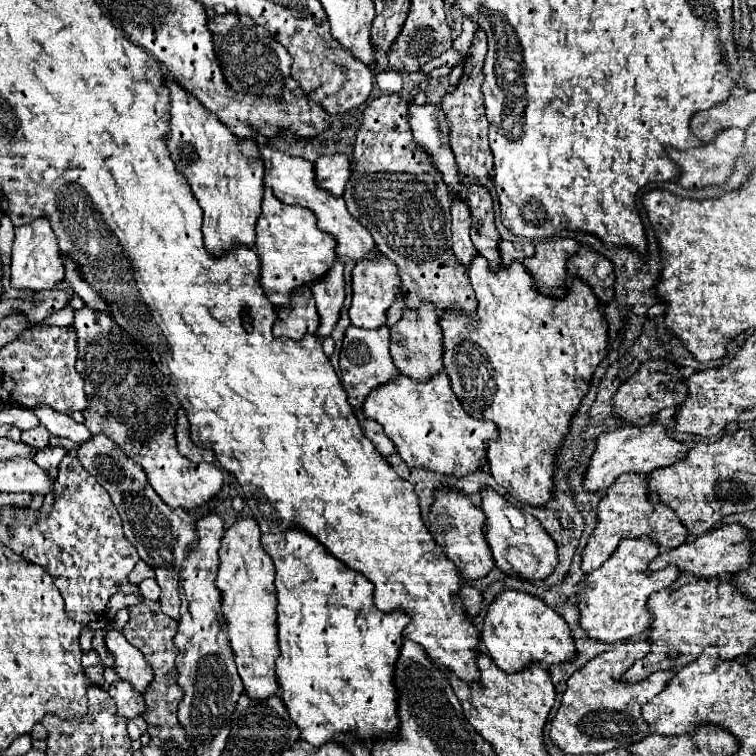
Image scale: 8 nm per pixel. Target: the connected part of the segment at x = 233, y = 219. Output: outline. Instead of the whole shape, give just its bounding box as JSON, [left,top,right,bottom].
[166,82,264,256]

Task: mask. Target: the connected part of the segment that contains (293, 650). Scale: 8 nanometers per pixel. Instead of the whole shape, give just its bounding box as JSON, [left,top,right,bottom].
[260,528,410,746]

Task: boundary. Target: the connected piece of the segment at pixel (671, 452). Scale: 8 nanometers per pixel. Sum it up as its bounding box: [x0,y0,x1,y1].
[584,424,688,492]

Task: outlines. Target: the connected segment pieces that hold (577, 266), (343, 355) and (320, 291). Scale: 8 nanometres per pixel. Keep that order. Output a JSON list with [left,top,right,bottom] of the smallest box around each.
[[568,248,614,304],[340,326,400,412],[310,262,346,338]]

